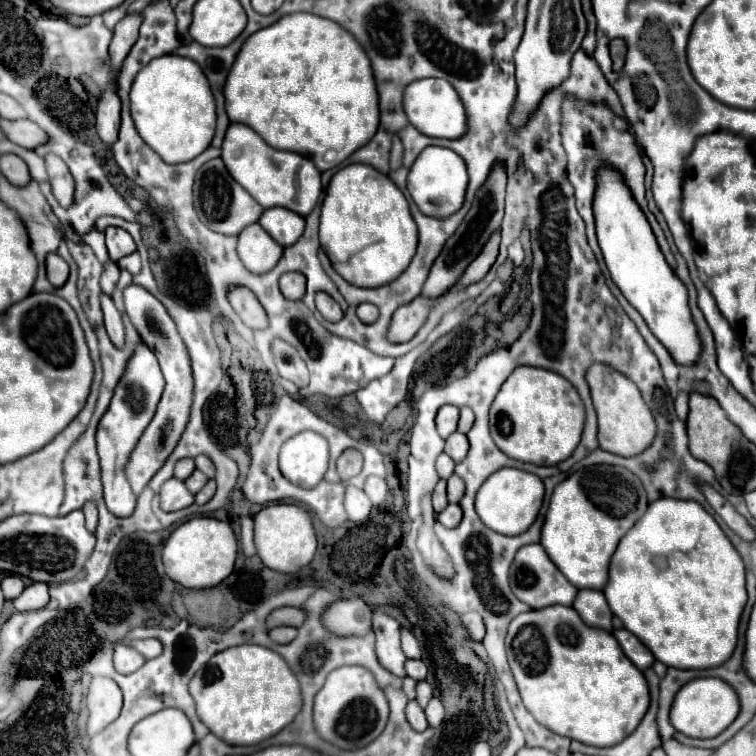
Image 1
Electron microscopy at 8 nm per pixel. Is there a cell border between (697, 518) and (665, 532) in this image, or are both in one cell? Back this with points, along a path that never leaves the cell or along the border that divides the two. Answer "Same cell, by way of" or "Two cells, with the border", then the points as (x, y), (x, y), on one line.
Same cell, by way of (687, 538)

